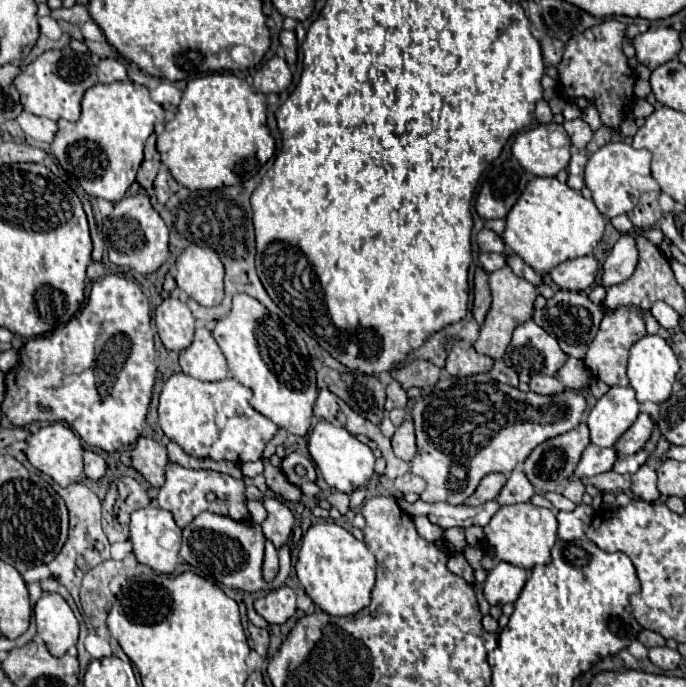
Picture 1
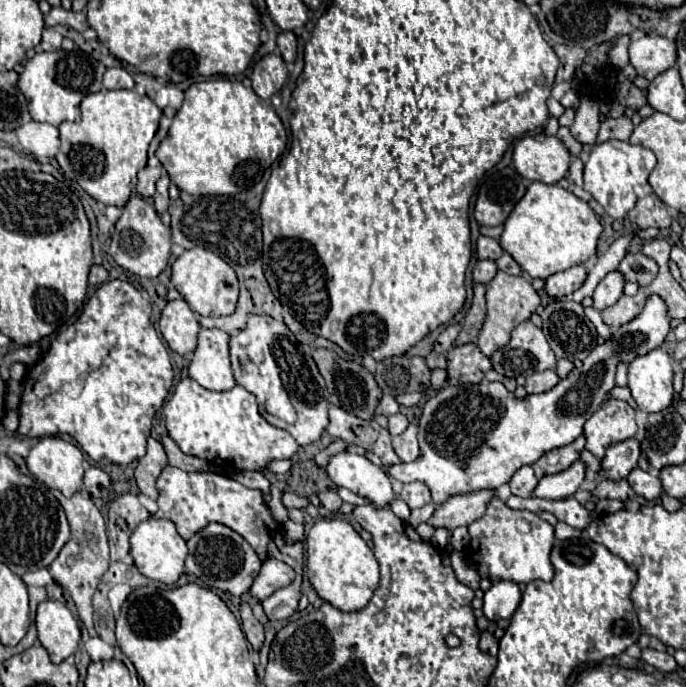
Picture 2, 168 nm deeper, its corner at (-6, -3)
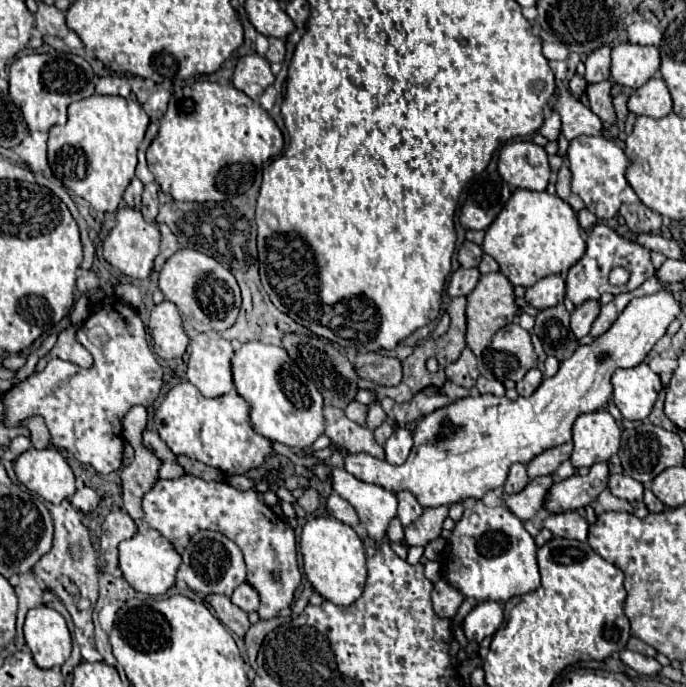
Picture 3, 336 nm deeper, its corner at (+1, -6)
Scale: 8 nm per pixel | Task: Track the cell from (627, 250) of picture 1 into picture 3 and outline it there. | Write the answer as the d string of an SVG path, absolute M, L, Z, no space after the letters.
M590 300L590 302L584 302L582 306L578 306L574 312L572 312L572 332L576 334L576 338L582 338L590 332L592 328L592 322L596 320L596 316L600 314L600 300Z

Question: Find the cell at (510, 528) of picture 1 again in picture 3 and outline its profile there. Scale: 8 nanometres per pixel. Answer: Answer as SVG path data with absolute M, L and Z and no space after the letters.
M476 500L472 508L464 510L464 516L454 526L448 542L450 554L446 560L446 580L466 598L476 602L506 602L512 596L538 590L540 572L536 562L536 542L524 528L522 520L514 518L506 506L490 508L482 500Z

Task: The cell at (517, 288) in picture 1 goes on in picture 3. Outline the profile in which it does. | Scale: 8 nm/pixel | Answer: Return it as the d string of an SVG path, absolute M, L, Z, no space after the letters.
M494 272L494 274L484 274L478 282L478 286L468 294L468 306L466 306L466 318L468 318L468 332L466 332L466 342L472 348L472 352L476 356L482 354L482 350L486 350L486 346L490 346L492 336L506 324L510 324L518 314L520 314L520 306L516 304L516 296L514 296L514 288L508 282L508 278L502 272Z

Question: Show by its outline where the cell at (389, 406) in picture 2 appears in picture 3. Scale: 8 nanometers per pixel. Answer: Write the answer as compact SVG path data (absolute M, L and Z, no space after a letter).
M352 402L348 408L346 408L346 416L358 424L366 424L366 412L368 412L368 406L366 404L360 404L360 402Z

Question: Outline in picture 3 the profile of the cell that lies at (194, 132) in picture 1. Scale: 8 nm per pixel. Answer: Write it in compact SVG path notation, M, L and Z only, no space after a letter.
M194 82L190 86L184 86L180 92L172 94L170 102L168 102L168 110L160 122L160 132L158 136L154 138L154 142L150 144L150 148L146 150L146 158L148 158L148 170L156 176L156 182L160 184L162 192L170 194L174 200L180 200L180 202L220 202L220 200L228 200L228 198L234 198L238 194L244 194L250 190L250 186L254 184L254 178L256 174L262 170L262 164L274 156L278 156L282 152L282 146L284 146L284 138L282 138L282 132L280 128L274 124L274 120L270 118L270 114L258 104L254 102L252 98L246 98L246 94L242 94L242 90L234 88L232 84L216 84L216 82Z

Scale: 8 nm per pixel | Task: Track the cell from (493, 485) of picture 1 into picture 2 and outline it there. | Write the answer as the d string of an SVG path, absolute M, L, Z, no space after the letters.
M477 491L477 493L465 493L465 495L453 495L445 503L437 505L433 515L427 519L427 523L435 529L443 527L447 531L453 531L461 525L471 525L485 513L485 503L493 499L493 491Z

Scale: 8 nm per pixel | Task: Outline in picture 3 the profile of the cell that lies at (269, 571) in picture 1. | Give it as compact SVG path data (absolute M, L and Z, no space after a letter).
M244 582L242 586L238 586L232 594L232 602L242 608L244 612L252 612L252 610L258 610L260 606L260 598L258 598L258 592L248 584Z

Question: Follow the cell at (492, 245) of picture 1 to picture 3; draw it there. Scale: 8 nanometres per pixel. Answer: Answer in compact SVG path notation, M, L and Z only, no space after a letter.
M464 242L460 252L458 252L458 262L464 268L474 268L474 266L478 266L482 262L482 256L484 256L484 252L482 252L482 248L478 244Z

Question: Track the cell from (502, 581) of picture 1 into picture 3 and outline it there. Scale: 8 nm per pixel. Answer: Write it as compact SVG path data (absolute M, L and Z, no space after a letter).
M496 600L478 602L468 616L464 618L464 634L470 642L482 642L486 636L492 636L502 624L504 608Z

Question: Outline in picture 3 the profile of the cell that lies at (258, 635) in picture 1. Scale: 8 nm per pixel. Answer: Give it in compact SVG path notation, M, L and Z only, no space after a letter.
M212 594L212 596L208 596L208 602L214 606L218 620L220 620L224 626L228 626L236 636L244 638L244 634L246 634L248 628L250 628L248 614L246 614L244 610L240 610L238 606L234 606L228 596Z

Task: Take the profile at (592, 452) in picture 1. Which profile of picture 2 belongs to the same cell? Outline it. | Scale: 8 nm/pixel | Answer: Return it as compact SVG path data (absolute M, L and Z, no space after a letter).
M575 461L569 469L559 471L555 475L545 475L533 491L533 497L541 499L565 499L573 495L585 479L585 465Z

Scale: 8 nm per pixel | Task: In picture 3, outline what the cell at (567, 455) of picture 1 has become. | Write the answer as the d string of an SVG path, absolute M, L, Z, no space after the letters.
M566 442L562 446L550 448L546 452L542 452L540 456L536 456L526 468L528 468L528 476L536 478L536 476L546 476L546 474L554 474L558 470L558 466L570 458L572 454L572 442Z

